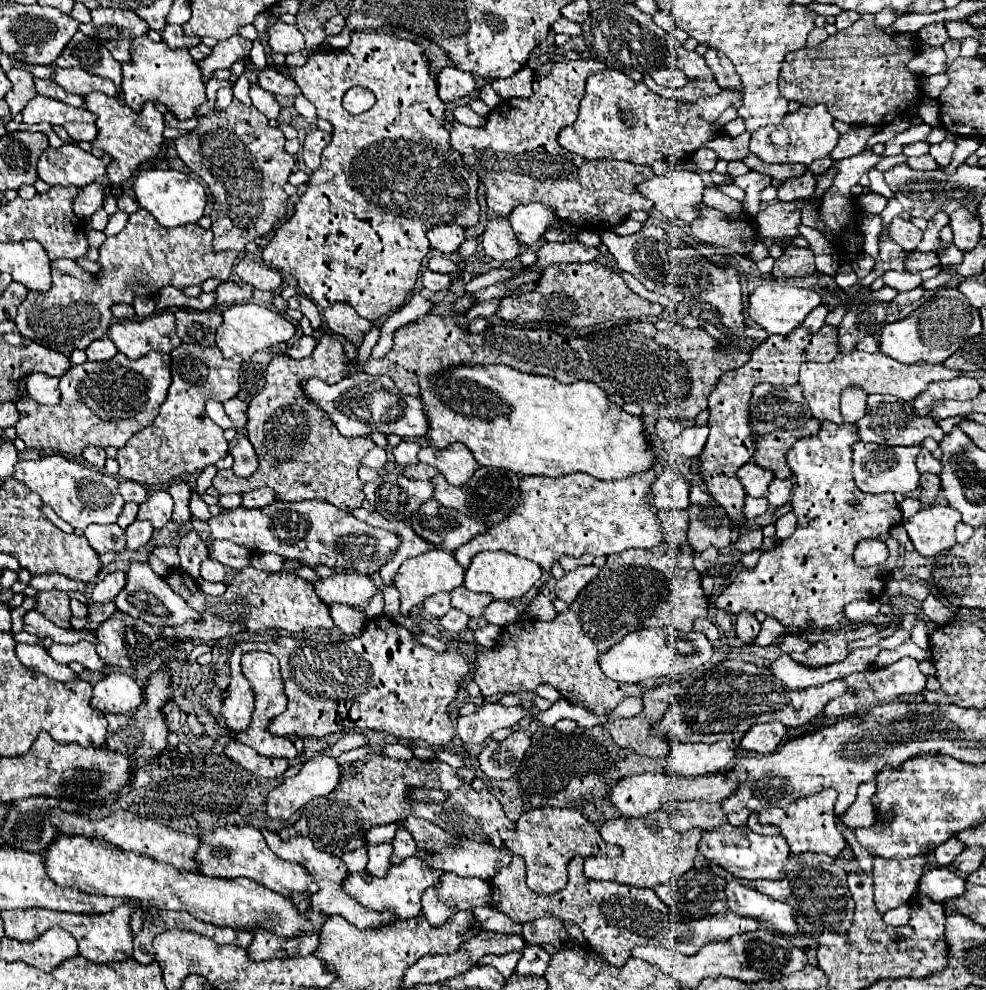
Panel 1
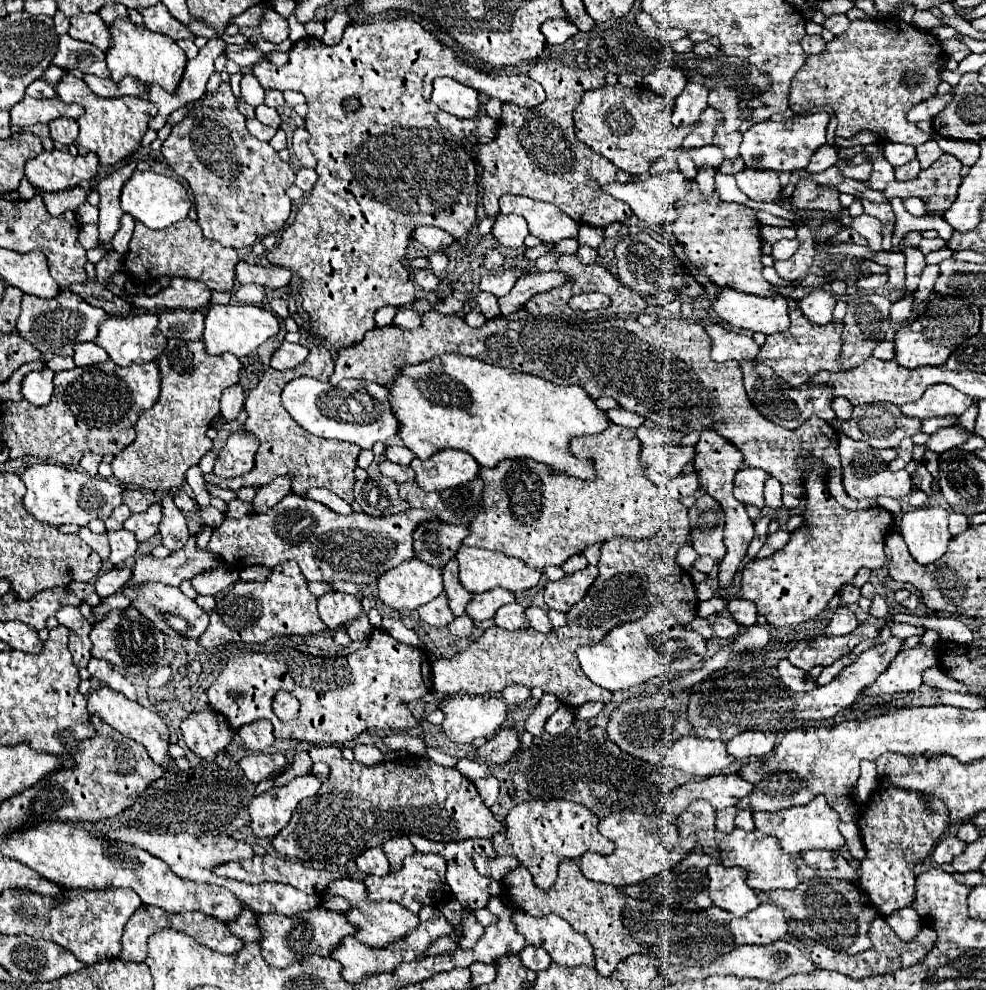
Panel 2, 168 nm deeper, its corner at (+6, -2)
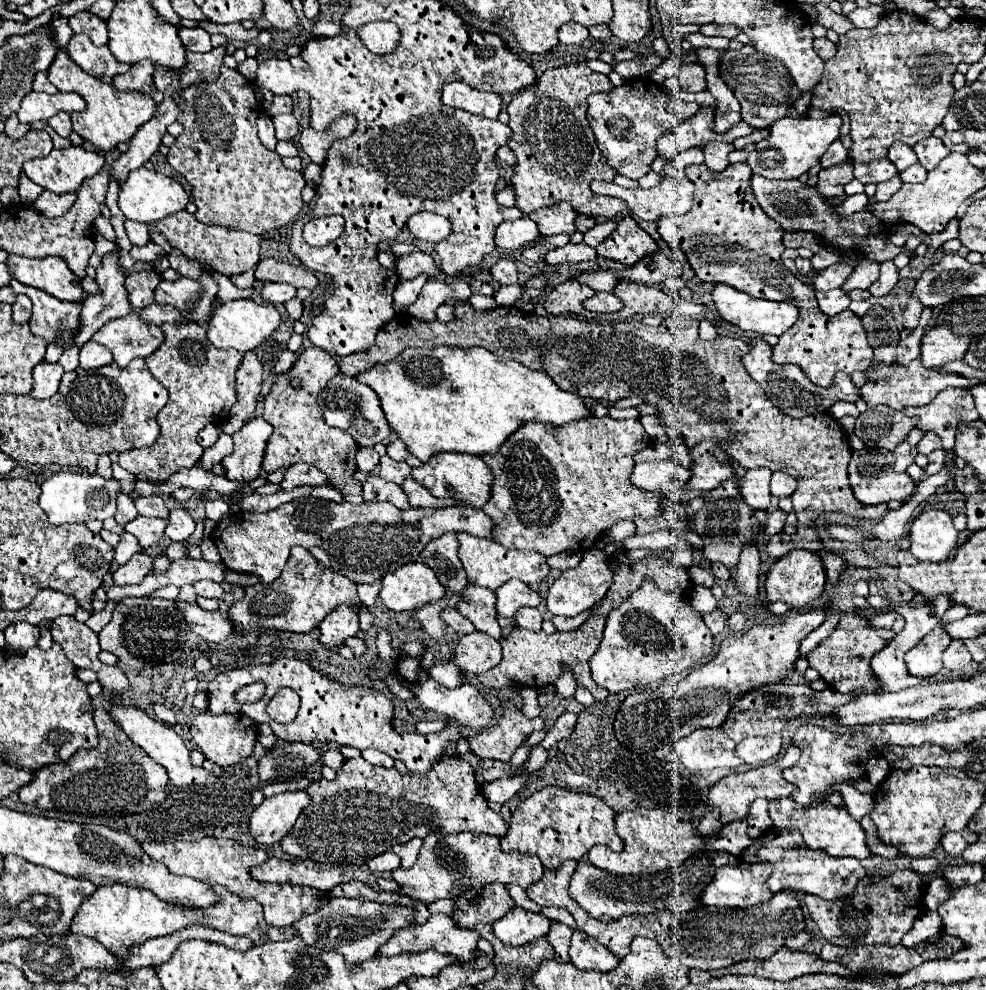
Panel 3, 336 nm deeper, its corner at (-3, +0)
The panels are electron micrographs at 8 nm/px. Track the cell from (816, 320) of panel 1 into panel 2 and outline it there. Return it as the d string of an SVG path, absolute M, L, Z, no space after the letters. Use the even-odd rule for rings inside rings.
M812 290L800 300L800 310L808 320L816 324L828 324L832 320L834 306L836 306L836 298L826 290Z

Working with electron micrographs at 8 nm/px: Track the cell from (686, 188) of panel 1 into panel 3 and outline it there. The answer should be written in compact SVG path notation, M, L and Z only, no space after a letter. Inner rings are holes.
M661 178L661 182L653 188L623 188L617 186L615 182L603 182L603 180L593 180L591 190L595 194L603 196L615 196L627 202L629 210L647 222L657 222L661 216L681 216L691 208L691 196L693 196L693 184L691 180L683 178Z

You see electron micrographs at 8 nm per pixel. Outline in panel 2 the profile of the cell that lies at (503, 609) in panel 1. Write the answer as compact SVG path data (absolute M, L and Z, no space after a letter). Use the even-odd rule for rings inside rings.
M518 602L500 606L494 616L494 622L496 622L496 626L506 628L506 630L520 630L520 628L528 630L530 628L530 622L526 618L526 610Z

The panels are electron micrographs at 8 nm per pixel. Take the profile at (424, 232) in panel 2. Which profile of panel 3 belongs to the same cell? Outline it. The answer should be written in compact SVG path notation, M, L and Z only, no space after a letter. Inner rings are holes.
M419 212L413 214L407 222L407 228L411 230L411 234L417 240L427 240L427 242L441 242L445 240L453 230L451 230L451 222L439 214L431 214L431 212Z

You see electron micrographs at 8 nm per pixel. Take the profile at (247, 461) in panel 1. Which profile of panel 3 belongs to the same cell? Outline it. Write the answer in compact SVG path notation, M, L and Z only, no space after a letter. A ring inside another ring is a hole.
M251 418L247 420L247 424L243 424L241 430L233 434L235 450L221 460L225 476L229 480L237 480L243 484L259 476L261 460L271 432L273 428L269 422L265 422L263 418Z

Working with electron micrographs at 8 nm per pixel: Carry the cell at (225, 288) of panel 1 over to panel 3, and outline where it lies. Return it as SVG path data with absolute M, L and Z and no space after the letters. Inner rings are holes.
M267 282L261 288L261 298L271 304L285 304L287 300L295 298L295 288L289 284L279 284L279 282Z

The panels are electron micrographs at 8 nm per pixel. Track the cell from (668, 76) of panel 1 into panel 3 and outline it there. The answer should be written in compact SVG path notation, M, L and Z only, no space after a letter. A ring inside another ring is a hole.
M683 62L679 68L679 84L685 92L705 90L705 68L695 62Z

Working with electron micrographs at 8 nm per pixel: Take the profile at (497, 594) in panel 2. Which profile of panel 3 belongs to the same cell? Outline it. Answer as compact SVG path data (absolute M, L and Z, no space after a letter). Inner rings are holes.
M509 580L495 590L497 594L497 614L499 616L513 616L521 606L539 606L541 598L521 580Z

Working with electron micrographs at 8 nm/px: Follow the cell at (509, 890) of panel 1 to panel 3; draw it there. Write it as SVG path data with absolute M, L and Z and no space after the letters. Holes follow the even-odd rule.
M565 860L563 868L559 872L547 870L545 876L527 888L527 896L539 904L539 906L559 906L569 910L575 916L577 926L597 942L601 942L605 948L609 948L617 958L625 958L629 954L631 940L637 936L659 940L659 946L663 954L679 958L687 968L699 968L699 970L717 970L729 964L735 964L739 960L749 958L767 958L775 950L779 950L785 944L785 938L795 936L797 932L805 930L805 918L799 908L799 902L795 900L793 892L777 892L773 898L761 906L755 908L715 908L715 906L703 906L691 912L673 912L673 910L657 910L651 914L627 914L619 920L601 922L595 920L591 914L583 912L583 908L571 898L569 894L569 882L571 876L577 870L577 860Z

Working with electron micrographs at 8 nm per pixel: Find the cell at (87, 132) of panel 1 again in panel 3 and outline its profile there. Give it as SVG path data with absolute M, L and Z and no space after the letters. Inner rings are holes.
M59 112L59 114L55 114L53 118L47 120L47 124L49 124L59 136L69 138L69 134L71 134L71 118L69 118L67 112Z

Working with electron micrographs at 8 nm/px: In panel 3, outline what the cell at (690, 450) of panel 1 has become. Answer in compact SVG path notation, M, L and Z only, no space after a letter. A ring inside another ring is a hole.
M671 460L641 462L631 474L631 482L635 486L663 494L671 500L681 500L675 496L683 494L689 478L691 478L691 472L681 464L673 464Z

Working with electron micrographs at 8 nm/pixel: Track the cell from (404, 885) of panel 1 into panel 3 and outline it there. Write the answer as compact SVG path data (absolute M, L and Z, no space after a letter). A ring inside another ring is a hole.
M429 834L423 840L419 858L413 868L397 868L393 870L393 880L399 884L399 892L421 900L425 904L431 904L439 898L455 898L463 894L465 890L481 888L493 882L501 884L519 884L521 888L531 886L533 882L539 882L543 876L543 864L537 856L527 856L521 852L501 852L499 838L487 836L487 834Z

